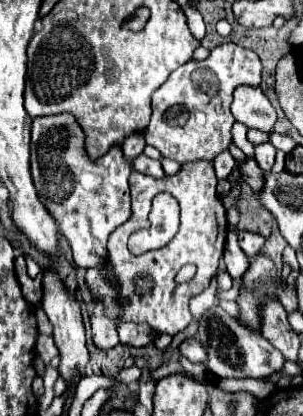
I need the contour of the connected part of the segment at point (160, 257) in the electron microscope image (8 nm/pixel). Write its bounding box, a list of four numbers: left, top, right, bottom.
[87,161,227,349]

